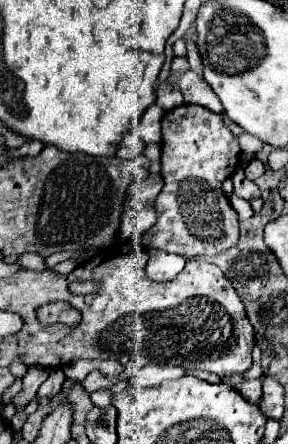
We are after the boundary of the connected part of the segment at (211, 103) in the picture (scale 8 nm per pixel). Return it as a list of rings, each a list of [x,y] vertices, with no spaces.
[[[186,71],[182,75],[168,75],[168,83],[174,83],[180,87],[182,95],[184,95],[184,103],[194,103],[194,105],[202,105],[214,113],[222,111],[222,103],[220,99],[214,95],[212,89],[206,87],[206,81],[196,75],[194,71]]]

